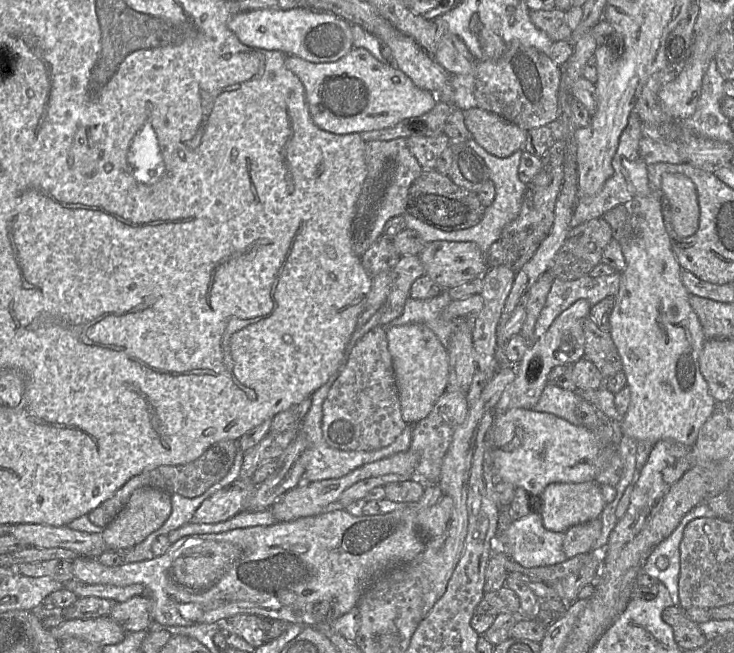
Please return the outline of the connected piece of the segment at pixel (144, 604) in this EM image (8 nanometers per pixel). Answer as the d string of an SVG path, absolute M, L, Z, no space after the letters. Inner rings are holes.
M144 595L133 596L117 602L109 616L114 619L126 633L148 630L153 622L151 616L152 602Z

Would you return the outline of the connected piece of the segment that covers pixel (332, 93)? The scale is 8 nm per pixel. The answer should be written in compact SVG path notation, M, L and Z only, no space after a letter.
M353 47L335 62L314 63L286 55L285 66L302 82L312 121L322 130L335 134L362 133L394 126L398 122L429 112L438 102L430 91L418 88L399 68L377 60L367 49Z

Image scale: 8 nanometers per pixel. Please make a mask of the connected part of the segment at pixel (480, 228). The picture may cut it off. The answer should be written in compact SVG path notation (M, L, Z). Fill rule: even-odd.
M470 138L466 141L466 143L484 160L489 170L489 179L494 183L495 186L495 198L493 202L485 208L482 220L477 225L467 229L444 231L417 219L410 213L403 213L403 216L405 219L406 228L415 230L426 244L438 240L452 242L474 242L478 245L480 250L486 254L490 246L500 238L503 228L508 223L513 221L521 210L527 185L519 179L518 167L524 150L518 150L506 158L499 158L487 152L475 141L475 139Z

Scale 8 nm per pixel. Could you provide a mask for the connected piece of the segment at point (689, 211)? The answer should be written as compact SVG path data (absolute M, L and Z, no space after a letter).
M665 173L662 176L661 191L671 206L671 222L675 233L682 238L693 235L698 229L700 216L698 195L693 181L683 174Z

